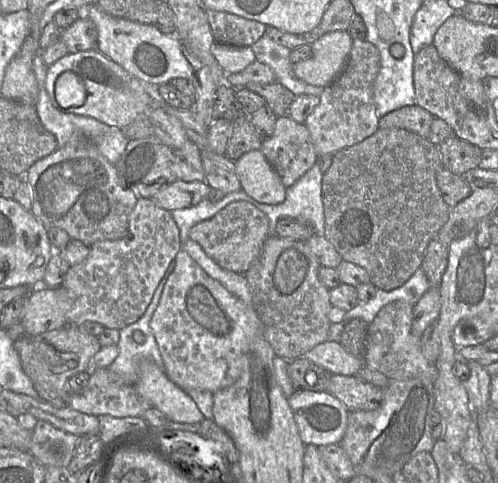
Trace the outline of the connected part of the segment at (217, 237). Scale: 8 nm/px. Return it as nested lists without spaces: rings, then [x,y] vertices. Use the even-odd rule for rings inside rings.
[[[231,202],[212,218],[194,225],[189,231],[189,238],[197,242],[221,268],[244,274],[268,238],[268,218],[249,202]]]

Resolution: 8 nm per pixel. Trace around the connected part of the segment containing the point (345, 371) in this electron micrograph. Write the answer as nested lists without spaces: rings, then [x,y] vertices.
[[[325,341],[301,357],[309,360],[331,374],[354,375],[365,365],[363,357],[348,353],[336,341]]]

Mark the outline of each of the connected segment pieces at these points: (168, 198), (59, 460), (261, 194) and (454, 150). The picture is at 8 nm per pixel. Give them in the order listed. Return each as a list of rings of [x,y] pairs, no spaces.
[[[206,181],[175,182],[162,187],[151,200],[168,211],[189,208],[208,198],[211,187]]]
[[[38,420],[29,447],[35,459],[45,467],[70,464],[81,436],[64,432],[45,420]]]
[[[260,149],[243,154],[235,161],[242,190],[254,200],[277,205],[286,198],[286,187]]]
[[[456,136],[443,141],[439,146],[443,166],[457,175],[478,168],[482,149]]]

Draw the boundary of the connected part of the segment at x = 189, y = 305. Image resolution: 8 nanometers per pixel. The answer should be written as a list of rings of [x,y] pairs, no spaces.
[[[180,249],[176,257],[176,266],[168,277],[158,306],[151,318],[150,327],[154,333],[160,354],[164,362],[164,372],[168,379],[183,390],[197,389],[207,390],[215,393],[233,385],[241,375],[243,367],[243,355],[247,352],[252,341],[261,334],[262,322],[254,309],[254,306],[247,305],[244,301],[231,294],[219,281],[210,277],[184,249]]]

